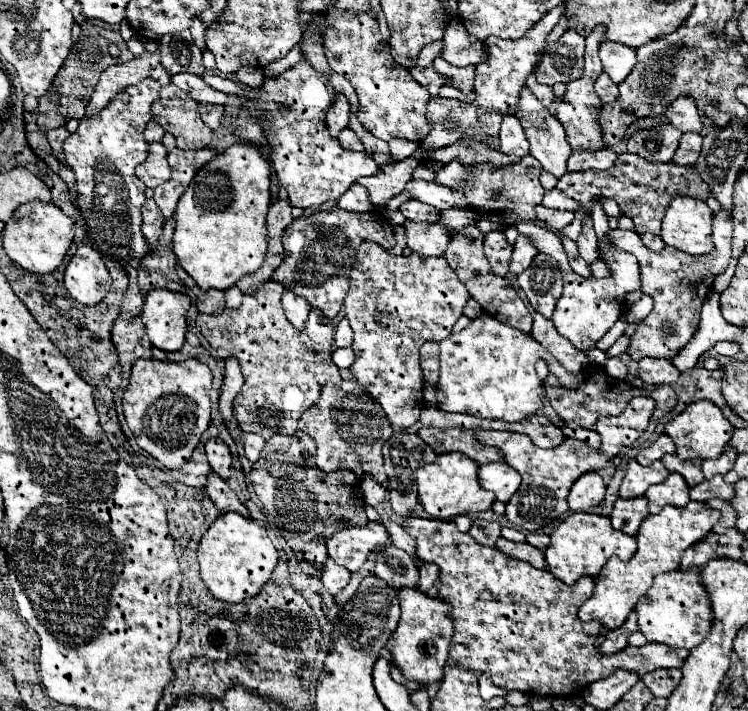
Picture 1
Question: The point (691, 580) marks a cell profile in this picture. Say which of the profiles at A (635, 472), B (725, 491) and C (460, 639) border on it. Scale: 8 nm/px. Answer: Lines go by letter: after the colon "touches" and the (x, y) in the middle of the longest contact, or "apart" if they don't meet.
A: apart
B: apart
C: touches (669, 645)

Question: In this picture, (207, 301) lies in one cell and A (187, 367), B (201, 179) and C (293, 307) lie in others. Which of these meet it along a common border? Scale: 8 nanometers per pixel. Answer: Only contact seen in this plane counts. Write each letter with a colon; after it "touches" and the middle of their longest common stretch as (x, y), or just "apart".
A: apart
B: touches (208, 289)
C: apart

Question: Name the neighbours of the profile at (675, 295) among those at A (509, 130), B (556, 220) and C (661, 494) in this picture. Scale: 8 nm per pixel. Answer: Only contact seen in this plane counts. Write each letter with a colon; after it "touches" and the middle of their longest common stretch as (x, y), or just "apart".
A: apart
B: apart
C: apart

